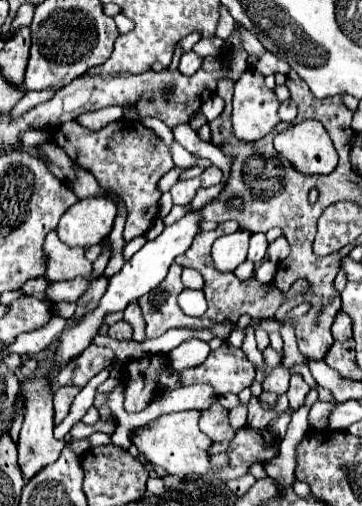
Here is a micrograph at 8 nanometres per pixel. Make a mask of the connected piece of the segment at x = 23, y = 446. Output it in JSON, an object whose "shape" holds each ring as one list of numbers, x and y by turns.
{"shape":[[46,377,30,379,22,385,22,395,26,397,26,409,24,409,24,423,18,439,18,465,22,469,22,477,28,481,36,473,40,473,46,465,52,465,60,451,64,449,66,441,58,441,52,435,54,429,54,411,52,411,52,393,50,393,50,381]]}

